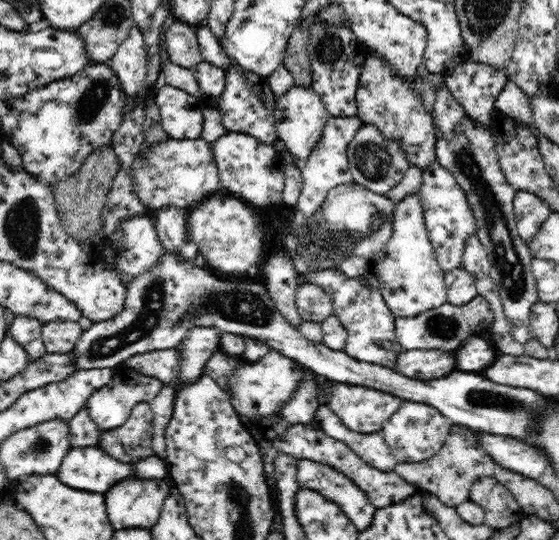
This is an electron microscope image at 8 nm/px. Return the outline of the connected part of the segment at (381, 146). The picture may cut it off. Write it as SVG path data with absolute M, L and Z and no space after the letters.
M366 122L361 126L359 132L353 136L347 147L350 174L353 175L353 183L357 183L374 193L386 193L395 188L410 168L409 157L394 140L385 138L374 124Z

